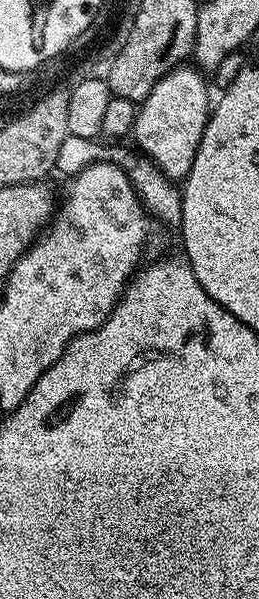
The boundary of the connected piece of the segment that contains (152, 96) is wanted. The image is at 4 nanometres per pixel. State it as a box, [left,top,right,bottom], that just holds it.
[131,64,211,180]

